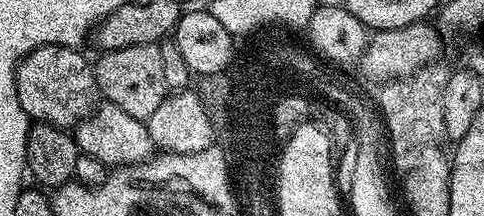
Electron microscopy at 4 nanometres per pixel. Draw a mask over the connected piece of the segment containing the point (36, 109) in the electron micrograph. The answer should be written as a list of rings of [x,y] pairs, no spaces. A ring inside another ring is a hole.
[[[44,45],[23,57],[16,73],[16,89],[20,105],[31,120],[74,129],[95,110],[94,69],[91,60],[86,60],[82,53],[72,47]]]

